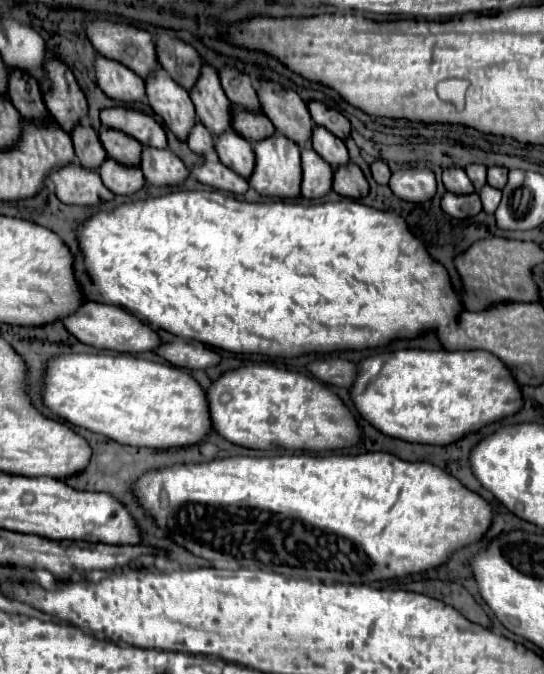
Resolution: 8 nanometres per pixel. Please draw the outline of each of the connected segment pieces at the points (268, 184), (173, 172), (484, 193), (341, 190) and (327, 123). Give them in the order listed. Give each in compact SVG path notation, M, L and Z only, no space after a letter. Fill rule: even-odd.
M277 132L269 138L253 142L253 150L255 150L255 170L249 178L249 186L253 186L263 196L279 196L279 198L299 196L299 186L301 186L299 146L287 136Z
M143 146L141 170L151 184L179 184L189 176L187 166L167 148Z
M485 184L485 186L481 188L479 196L481 196L481 202L483 202L483 210L485 210L487 214L493 214L493 212L497 210L499 202L501 202L501 190L495 190L493 186Z
M353 162L335 168L333 172L333 190L347 198L363 198L369 192L369 184L361 172L361 168Z
M311 100L311 102L307 104L307 108L309 108L311 118L313 118L315 124L325 126L329 132L333 132L335 136L339 136L339 138L343 138L343 140L349 136L351 124L349 124L349 120L347 120L345 116L341 116L337 110L329 108L327 104L323 104L323 102L319 102L319 100Z

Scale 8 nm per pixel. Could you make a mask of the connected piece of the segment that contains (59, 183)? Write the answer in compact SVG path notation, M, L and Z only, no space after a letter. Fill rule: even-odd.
M77 160L51 172L55 182L55 194L65 204L99 204L111 200L113 192L105 188L101 176L89 168L83 168Z

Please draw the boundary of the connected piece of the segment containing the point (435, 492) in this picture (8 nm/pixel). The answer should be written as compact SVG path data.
M365 452L357 456L309 456L309 454L285 454L285 456L231 456L231 458L217 458L211 462L201 464L173 464L159 470L149 470L141 474L131 484L131 494L139 502L139 506L155 520L157 528L165 532L165 536L191 552L193 556L205 558L213 562L215 566L223 568L249 568L249 570L265 570L265 572L277 572L289 578L303 578L303 580L319 580L319 582L373 582L383 578L397 578L405 574L417 574L427 568L435 568L443 564L451 550L477 540L491 524L491 506L475 492L467 490L459 480L455 480L451 474L443 472L441 468L429 464L429 462L405 462L393 454L387 452Z

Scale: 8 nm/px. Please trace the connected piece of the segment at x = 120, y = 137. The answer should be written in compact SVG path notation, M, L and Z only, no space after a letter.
M101 128L99 130L99 138L103 148L107 150L107 156L119 160L121 164L139 164L139 152L141 152L141 144L127 136L121 130L113 130L113 128Z

